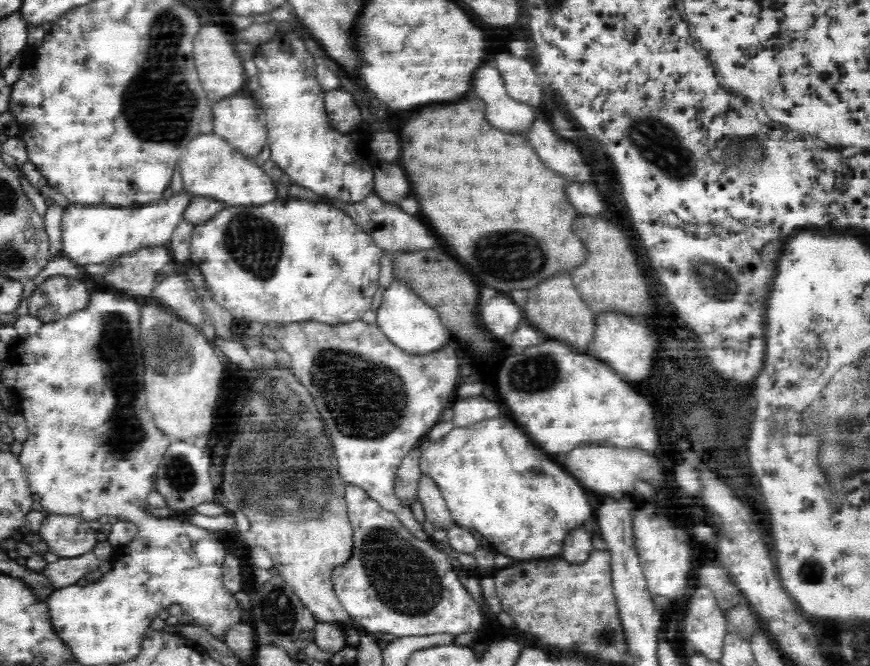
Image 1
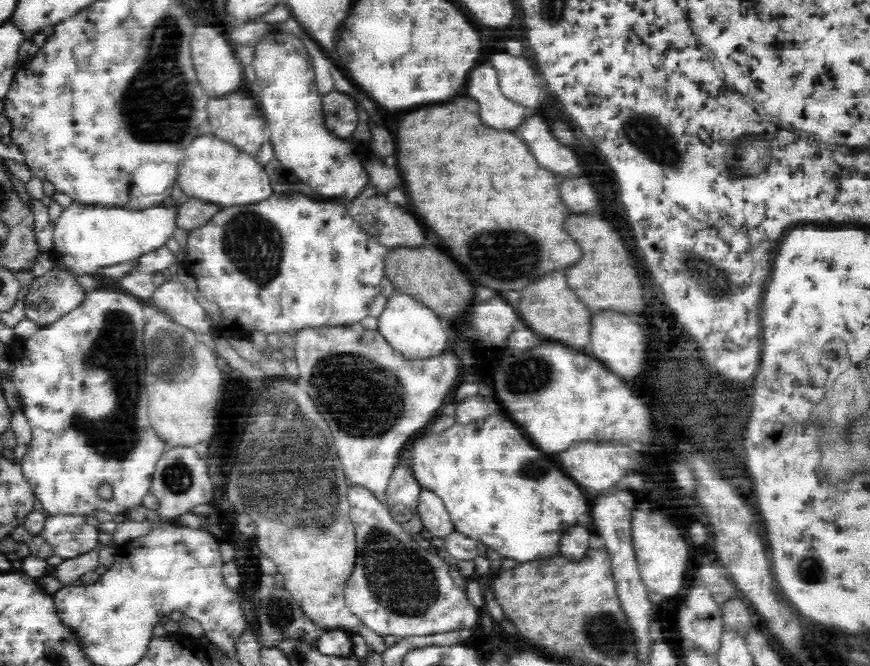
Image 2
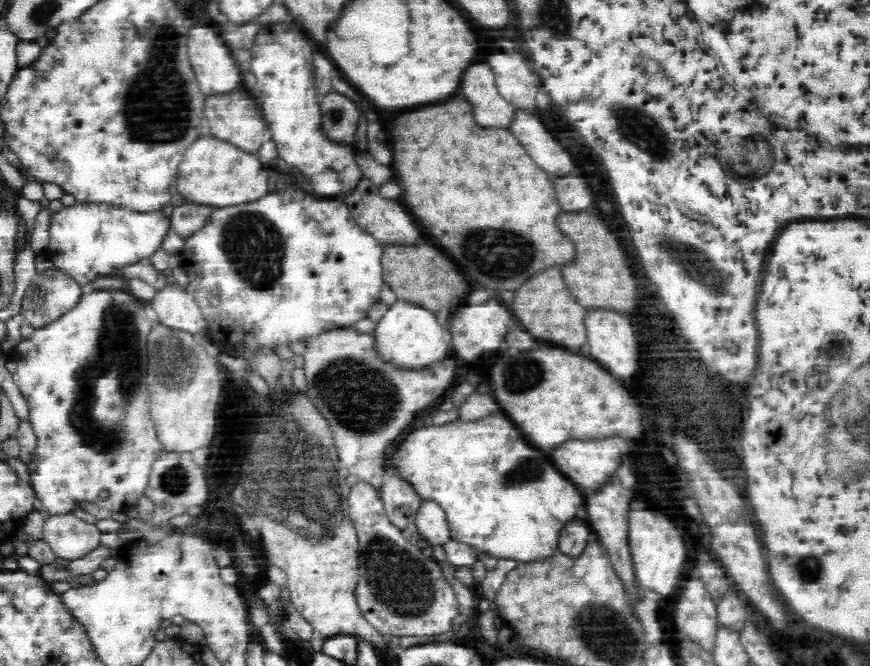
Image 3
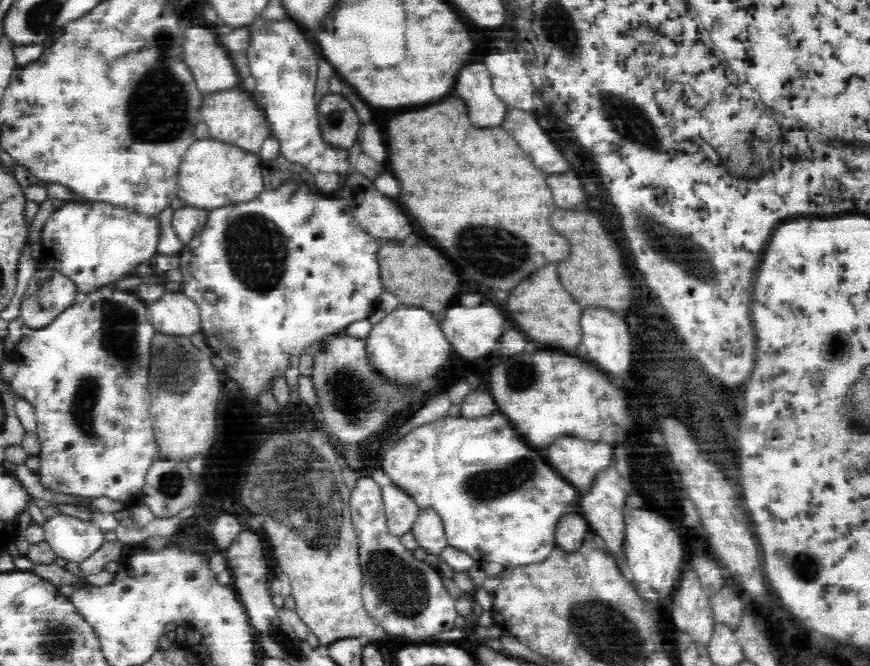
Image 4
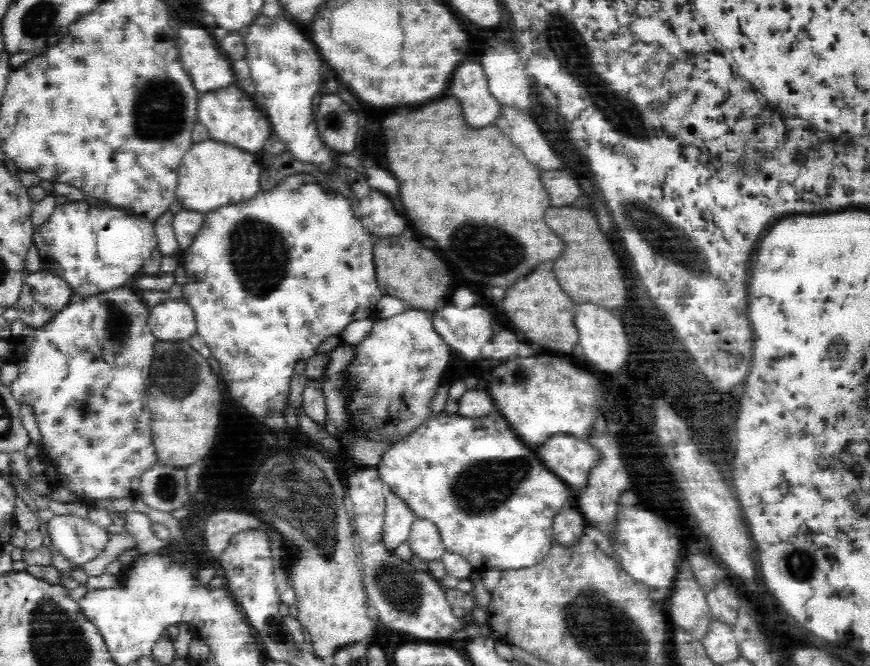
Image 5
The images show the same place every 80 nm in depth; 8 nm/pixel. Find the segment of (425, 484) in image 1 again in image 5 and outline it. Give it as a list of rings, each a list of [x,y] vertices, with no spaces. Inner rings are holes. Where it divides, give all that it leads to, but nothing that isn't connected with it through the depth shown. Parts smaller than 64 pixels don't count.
[[[416,518],[408,538],[413,555],[421,560],[438,560],[445,554],[438,526],[430,518]]]

